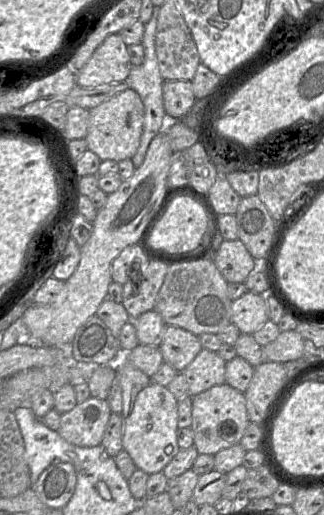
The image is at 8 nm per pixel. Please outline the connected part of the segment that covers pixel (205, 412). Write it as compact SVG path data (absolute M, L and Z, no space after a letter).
M227 383L192 396L192 424L194 447L199 454L215 455L224 448L240 442L250 420L247 414L244 393Z

